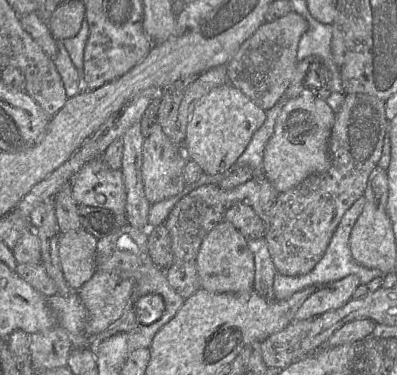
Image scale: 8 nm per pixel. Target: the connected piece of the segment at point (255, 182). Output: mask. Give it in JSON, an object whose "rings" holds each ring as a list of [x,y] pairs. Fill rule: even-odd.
{"rings":[[[261,170],[248,181],[229,189],[216,184],[205,184],[194,189],[173,206],[164,221],[171,237],[173,261],[195,261],[203,238],[223,221],[230,222],[247,239],[264,238],[267,212],[278,195]]]}

